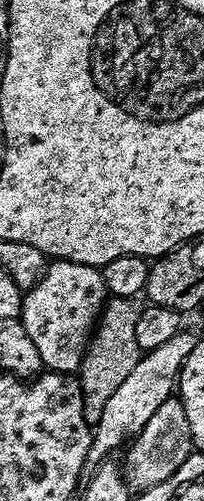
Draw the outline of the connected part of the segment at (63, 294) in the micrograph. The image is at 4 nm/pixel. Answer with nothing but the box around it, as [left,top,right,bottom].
[18,258,108,374]

